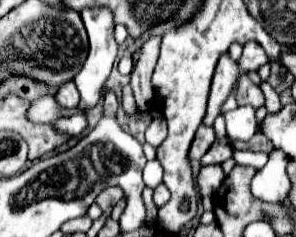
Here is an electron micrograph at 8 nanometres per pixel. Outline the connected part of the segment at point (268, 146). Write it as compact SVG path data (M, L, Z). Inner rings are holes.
M257 131L251 141L233 141L233 147L235 149L247 149L247 151L261 151L267 155L273 151L273 143L261 131Z

